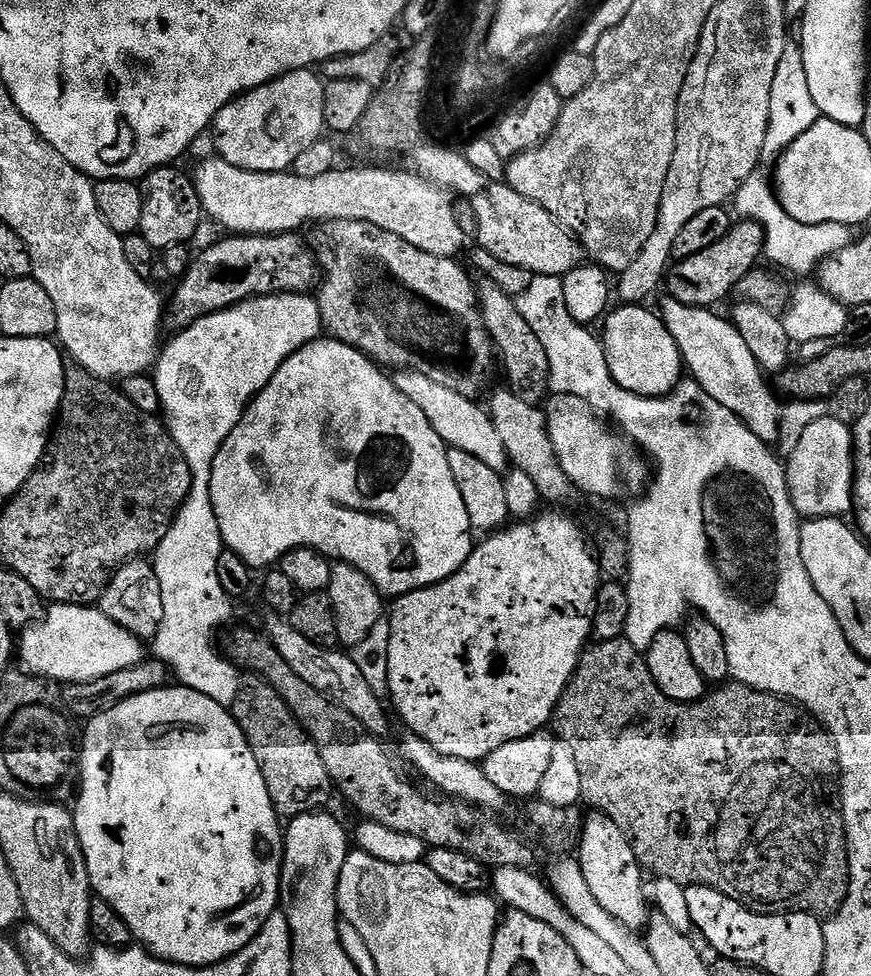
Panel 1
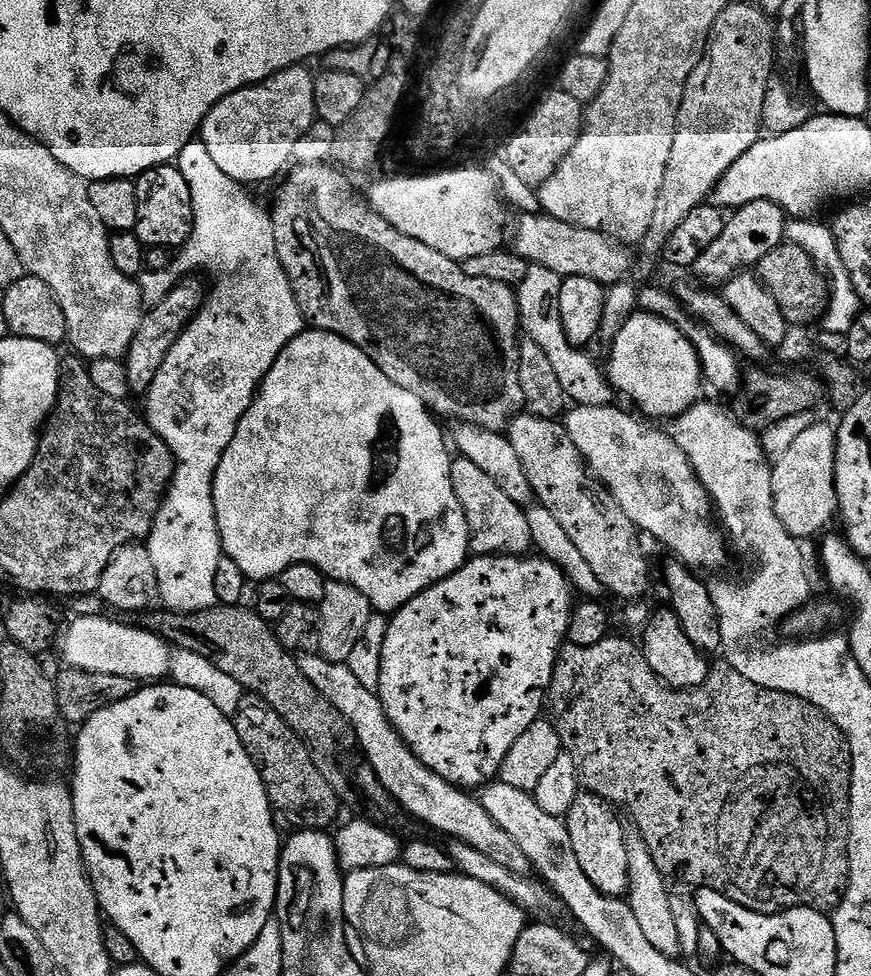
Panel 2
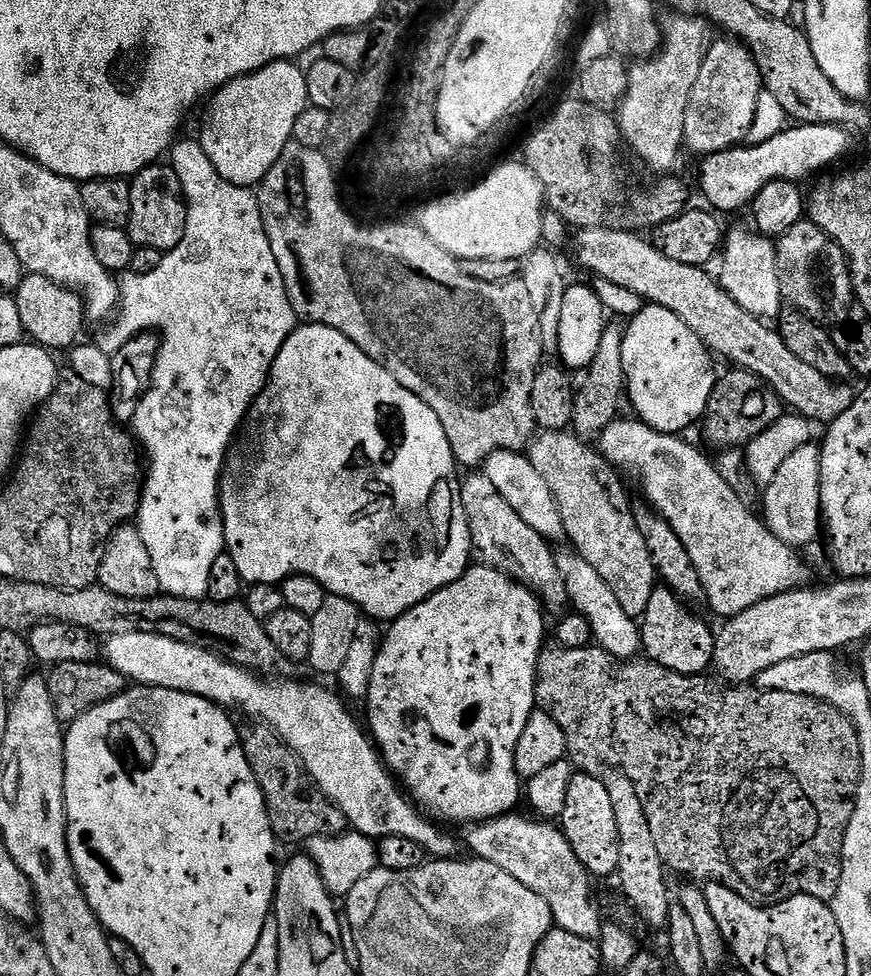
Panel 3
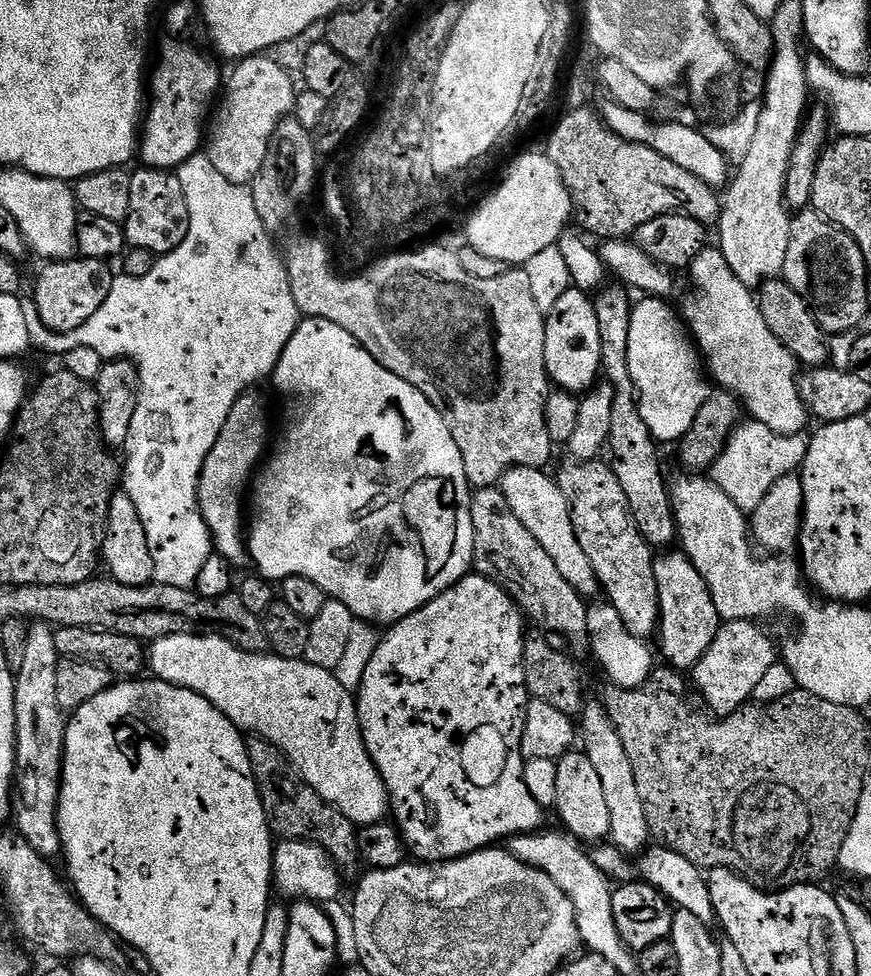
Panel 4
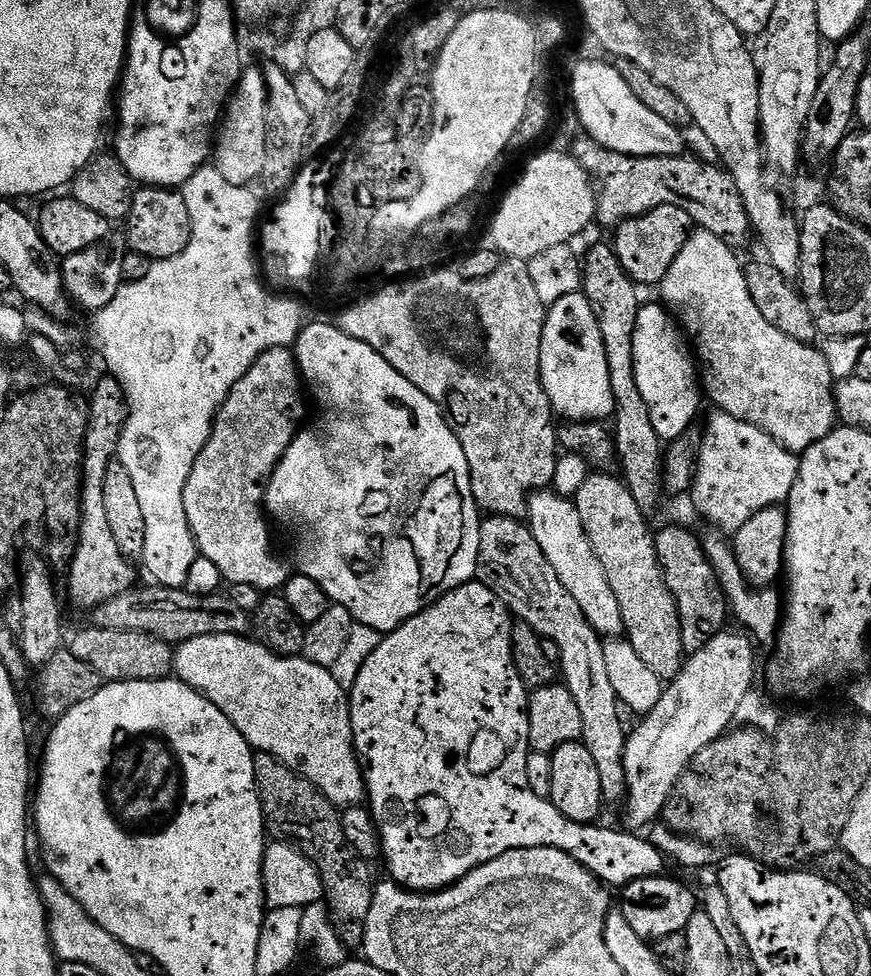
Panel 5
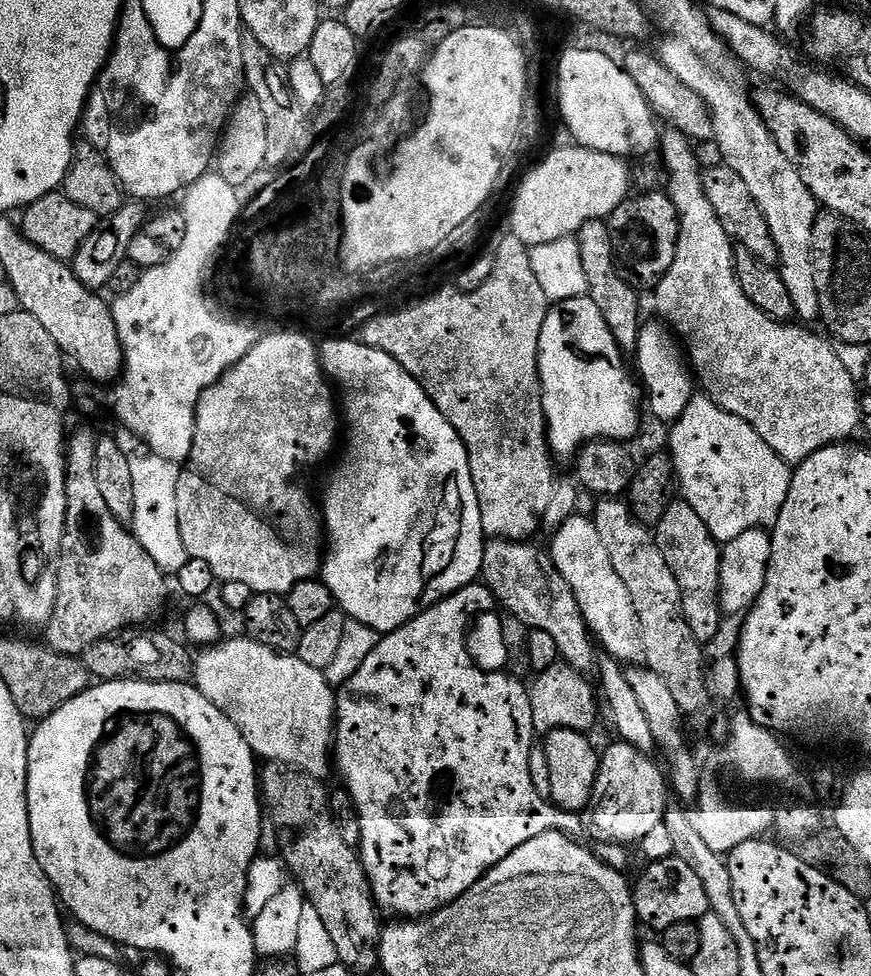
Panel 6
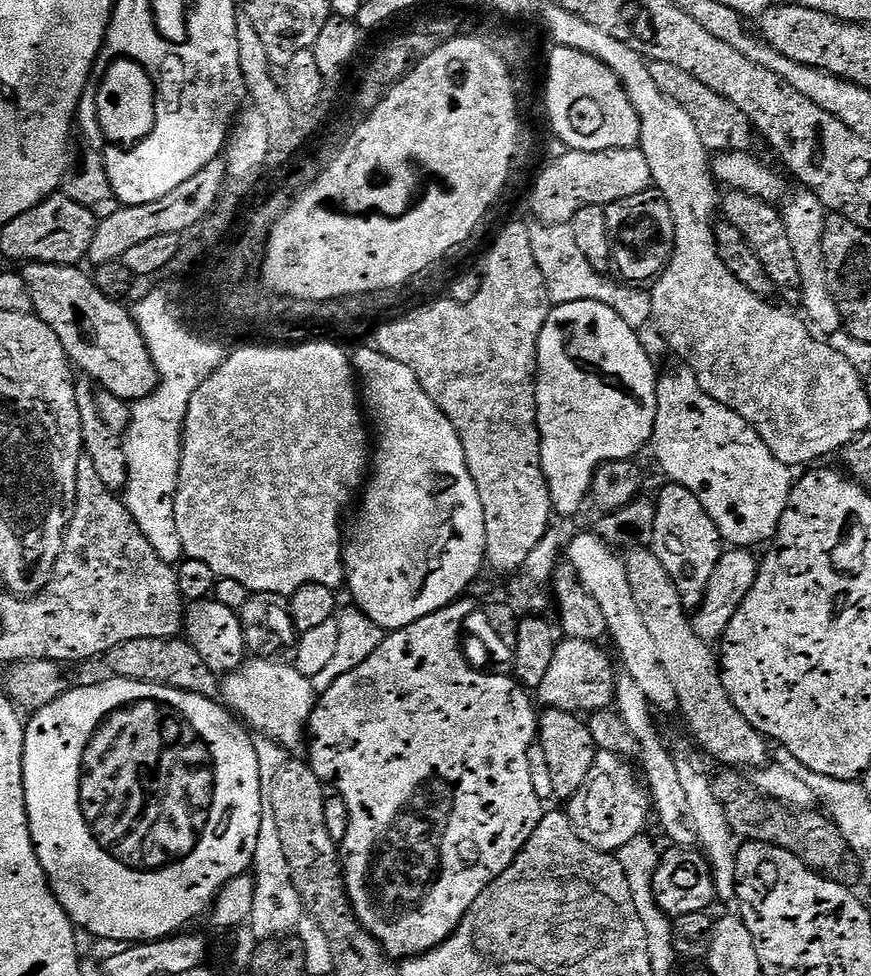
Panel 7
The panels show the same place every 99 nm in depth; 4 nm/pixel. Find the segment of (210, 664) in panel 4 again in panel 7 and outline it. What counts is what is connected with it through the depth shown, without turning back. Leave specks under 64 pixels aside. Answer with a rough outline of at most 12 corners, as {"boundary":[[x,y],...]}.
{"boundary":[[276,658],[222,680],[222,700],[249,729],[295,750],[318,693]]}

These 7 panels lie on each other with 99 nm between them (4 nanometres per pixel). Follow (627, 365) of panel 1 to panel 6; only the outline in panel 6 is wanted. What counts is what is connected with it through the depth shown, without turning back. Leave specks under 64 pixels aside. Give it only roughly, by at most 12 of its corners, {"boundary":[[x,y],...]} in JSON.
{"boundary":[[663,322],[640,329],[634,359],[648,408],[675,422],[694,395],[686,353]]}

